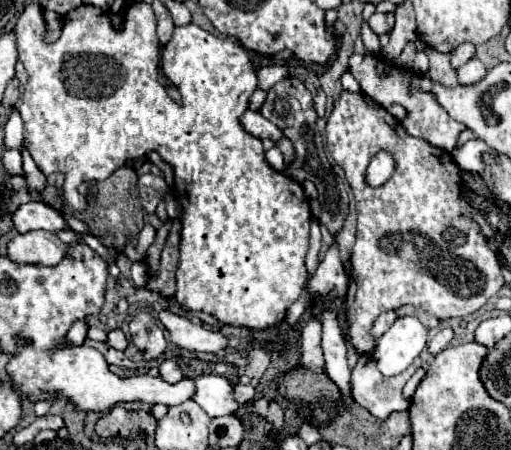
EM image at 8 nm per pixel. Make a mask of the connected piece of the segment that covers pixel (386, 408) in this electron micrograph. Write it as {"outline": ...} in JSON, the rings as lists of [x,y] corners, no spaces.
{"outline":[[[360,355],[356,367],[352,369],[350,381],[354,401],[364,405],[374,417],[382,421],[394,411],[406,411],[410,403],[402,397],[402,387],[420,365],[420,359],[414,359],[404,373],[384,377],[370,355]]]}

